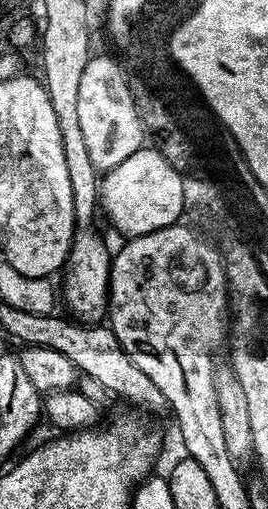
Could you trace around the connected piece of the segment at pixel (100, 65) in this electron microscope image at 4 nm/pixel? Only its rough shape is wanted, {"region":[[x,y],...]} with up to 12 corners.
{"region":[[91,56],[77,119],[96,170],[144,148],[127,73]]}

